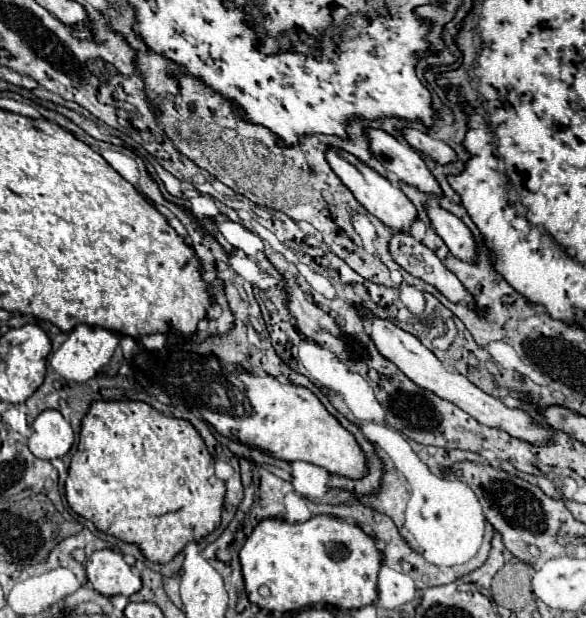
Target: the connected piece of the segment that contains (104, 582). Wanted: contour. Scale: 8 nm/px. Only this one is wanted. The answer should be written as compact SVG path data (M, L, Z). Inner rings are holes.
M111 549L95 551L87 559L87 579L91 581L93 589L105 597L131 597L141 589L139 575L131 571L121 553Z

